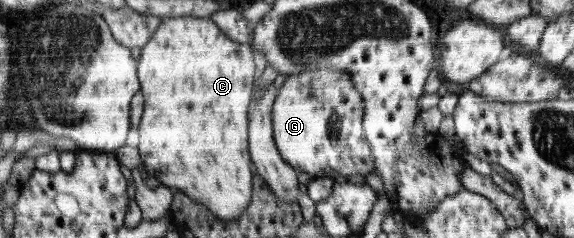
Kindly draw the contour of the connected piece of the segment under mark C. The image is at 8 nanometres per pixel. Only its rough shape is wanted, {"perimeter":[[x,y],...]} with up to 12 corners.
{"perimeter":[[209,17],[140,48],[148,176],[236,221],[256,66]]}

